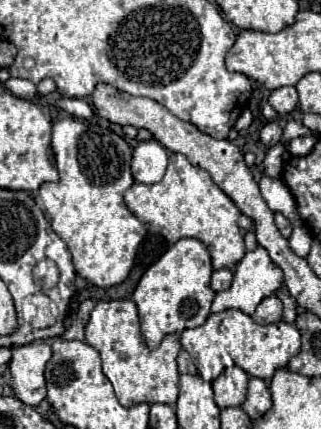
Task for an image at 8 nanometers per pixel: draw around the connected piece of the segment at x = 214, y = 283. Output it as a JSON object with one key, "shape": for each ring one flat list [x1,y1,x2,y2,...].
{"shape":[[229,268,215,270,215,272,213,272,213,278,211,278,211,288,213,288,215,292,227,290,227,286,231,286,231,280,233,280,233,274,231,274]]}

